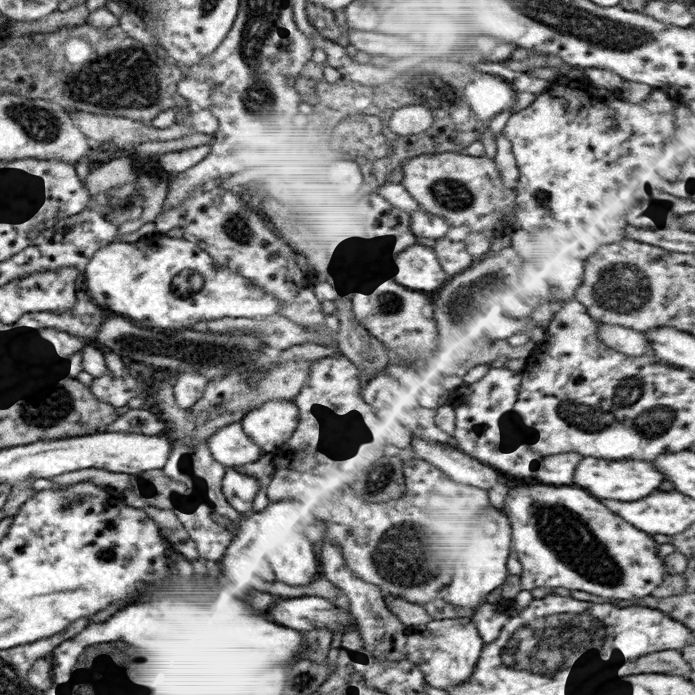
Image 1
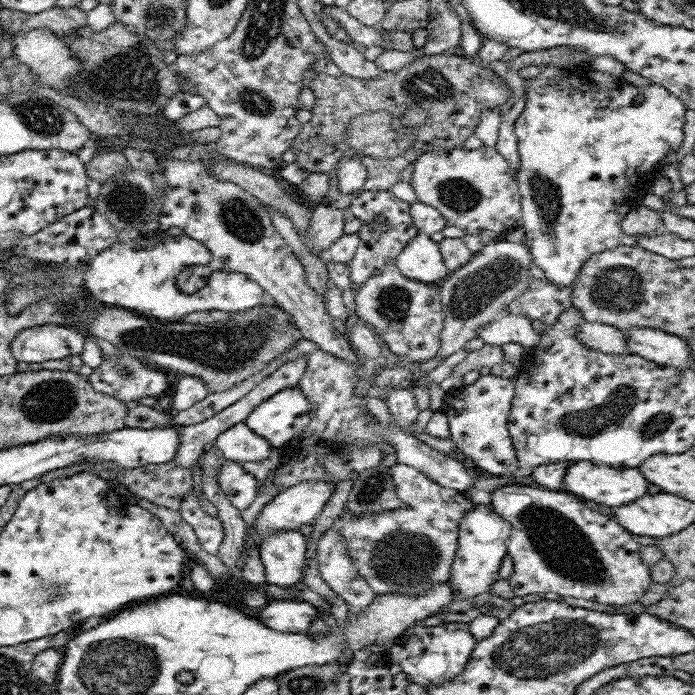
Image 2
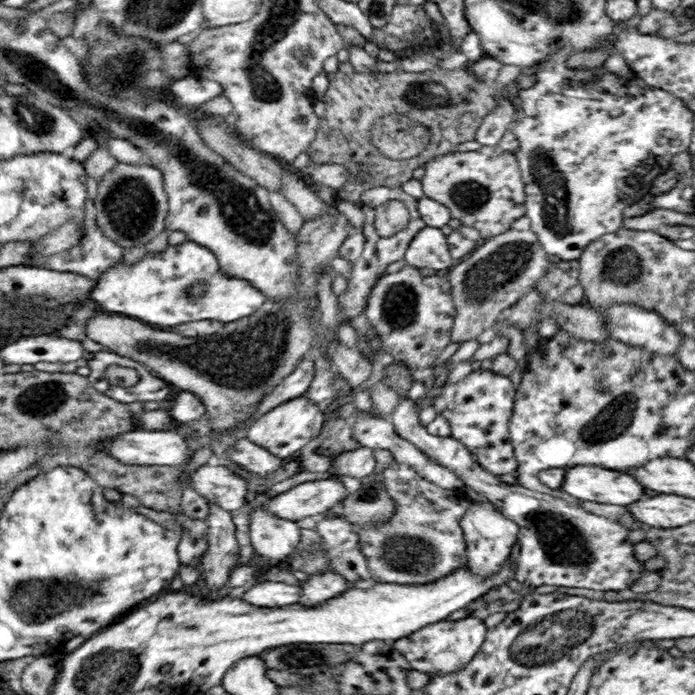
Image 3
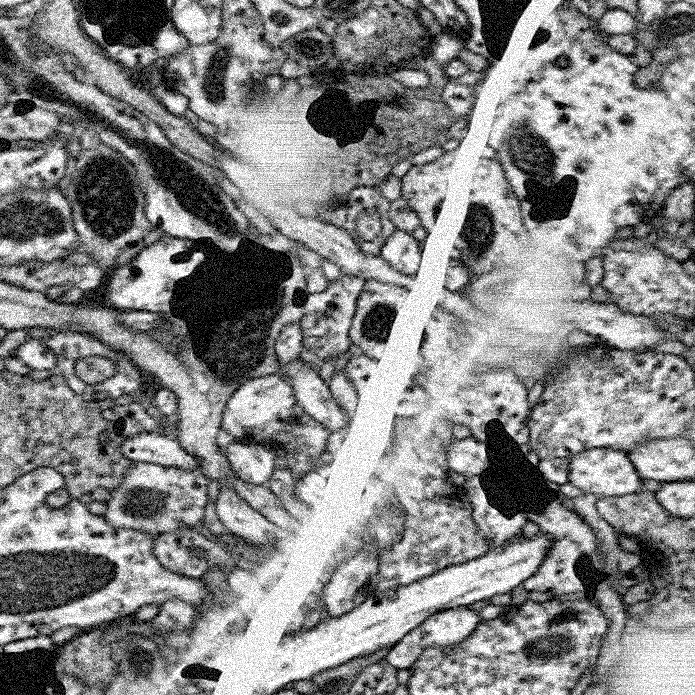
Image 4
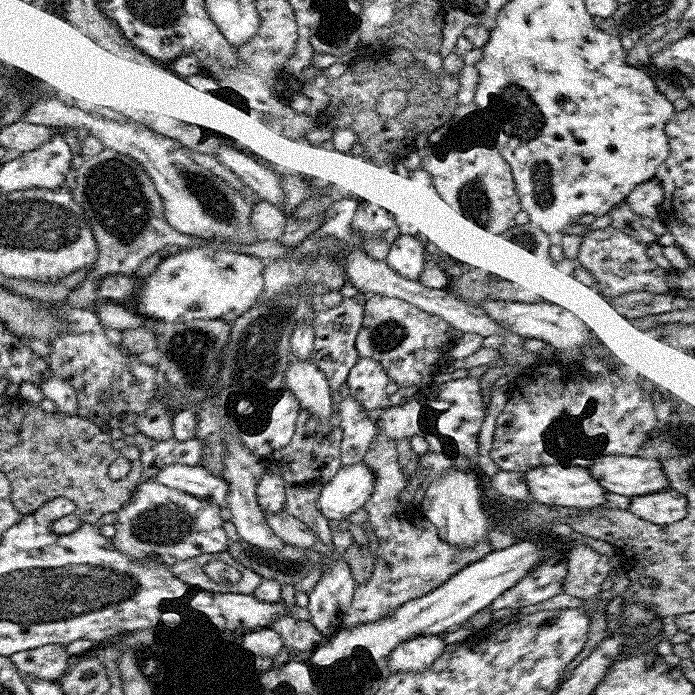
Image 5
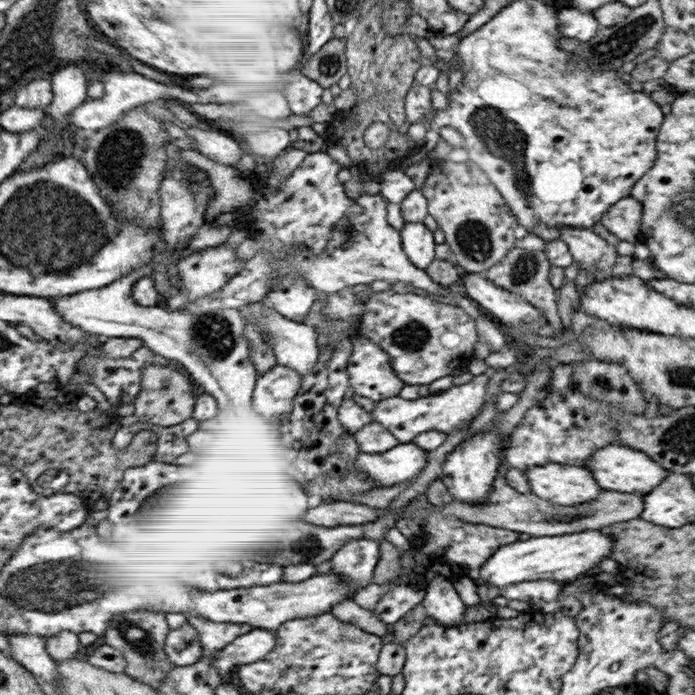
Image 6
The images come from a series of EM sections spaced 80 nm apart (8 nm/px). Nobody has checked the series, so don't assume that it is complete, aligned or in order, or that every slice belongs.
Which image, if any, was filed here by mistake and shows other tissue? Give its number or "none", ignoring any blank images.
none

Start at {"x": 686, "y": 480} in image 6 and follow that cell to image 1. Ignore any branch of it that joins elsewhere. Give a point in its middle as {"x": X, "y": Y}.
{"x": 668, "y": 513}

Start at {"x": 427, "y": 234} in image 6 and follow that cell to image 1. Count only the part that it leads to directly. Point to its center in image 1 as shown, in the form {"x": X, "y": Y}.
{"x": 418, "y": 268}

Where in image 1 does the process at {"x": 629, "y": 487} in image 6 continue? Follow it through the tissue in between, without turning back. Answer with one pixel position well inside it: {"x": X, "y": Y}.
{"x": 691, "y": 474}

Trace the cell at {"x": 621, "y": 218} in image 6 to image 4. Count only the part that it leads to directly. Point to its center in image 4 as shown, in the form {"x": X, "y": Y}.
{"x": 681, "y": 205}

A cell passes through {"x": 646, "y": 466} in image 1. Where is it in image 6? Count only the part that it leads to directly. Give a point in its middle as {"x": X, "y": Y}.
{"x": 559, "y": 484}

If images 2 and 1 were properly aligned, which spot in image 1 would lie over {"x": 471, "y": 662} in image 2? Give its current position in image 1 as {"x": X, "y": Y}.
{"x": 476, "y": 657}

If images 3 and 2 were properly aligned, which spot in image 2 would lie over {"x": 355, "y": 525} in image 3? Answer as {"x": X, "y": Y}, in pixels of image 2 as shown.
{"x": 354, "y": 528}

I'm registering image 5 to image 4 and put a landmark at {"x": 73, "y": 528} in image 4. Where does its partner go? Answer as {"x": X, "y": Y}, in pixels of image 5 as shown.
{"x": 90, "y": 548}

